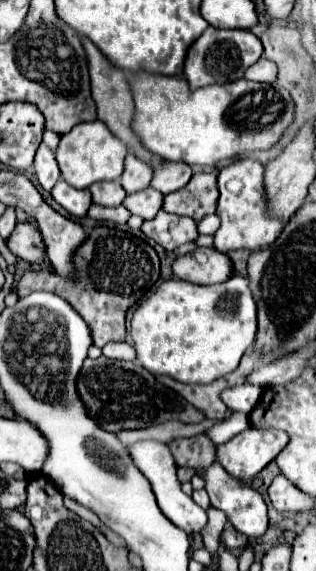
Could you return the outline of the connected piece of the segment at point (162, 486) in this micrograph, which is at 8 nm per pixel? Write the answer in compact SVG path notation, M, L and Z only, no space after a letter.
M142 440L142 442L128 446L128 454L130 454L132 462L136 464L136 468L150 480L150 486L152 486L152 492L154 492L158 504L160 504L160 510L168 516L168 520L172 520L178 528L186 530L188 534L200 532L208 522L206 510L200 508L190 496L186 496L180 490L180 482L176 478L176 462L172 458L172 452L168 450L168 444L156 442L156 440Z

